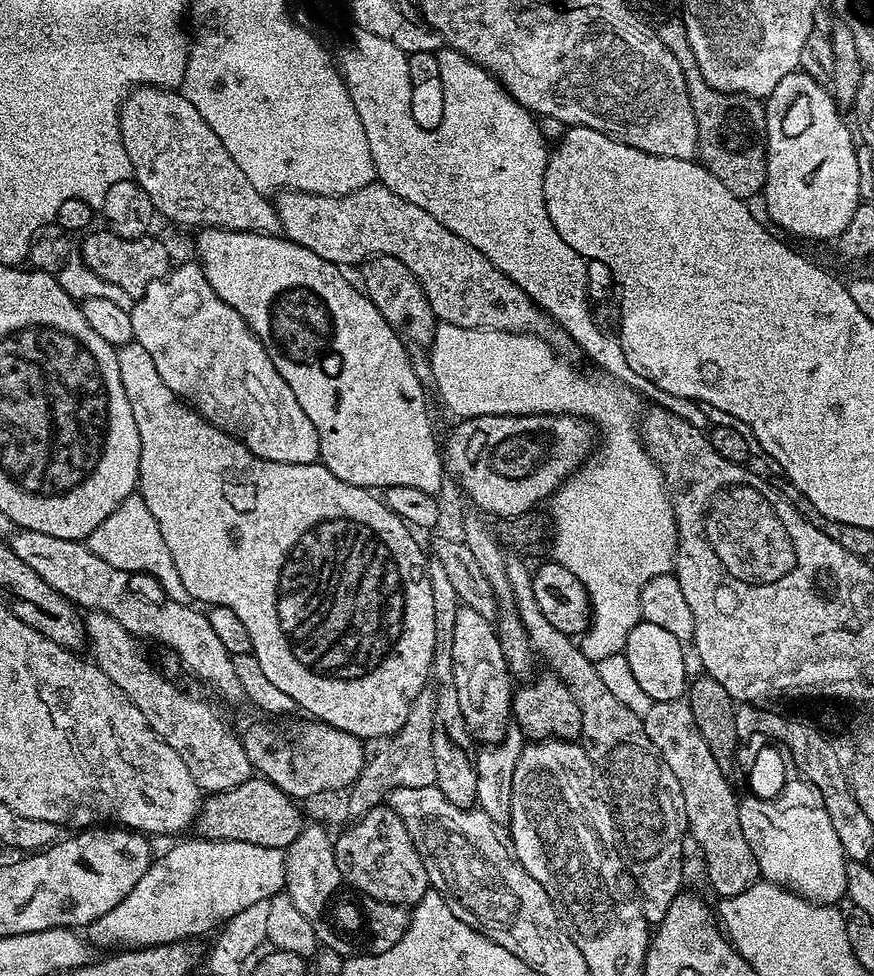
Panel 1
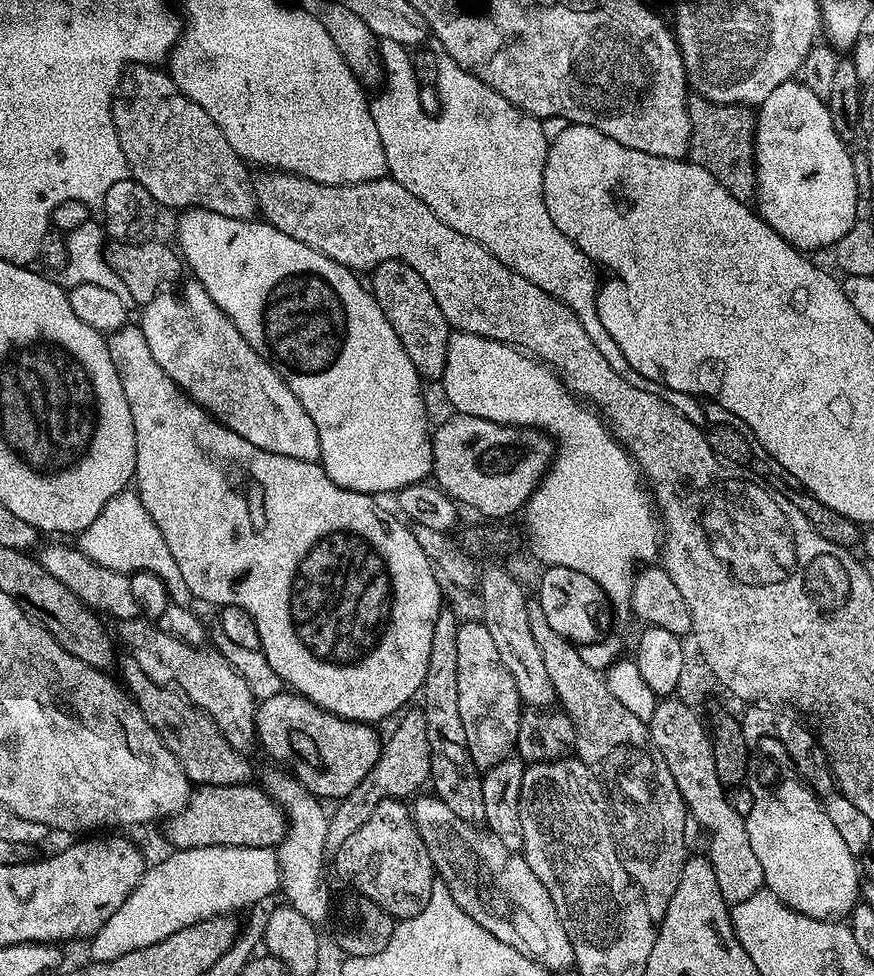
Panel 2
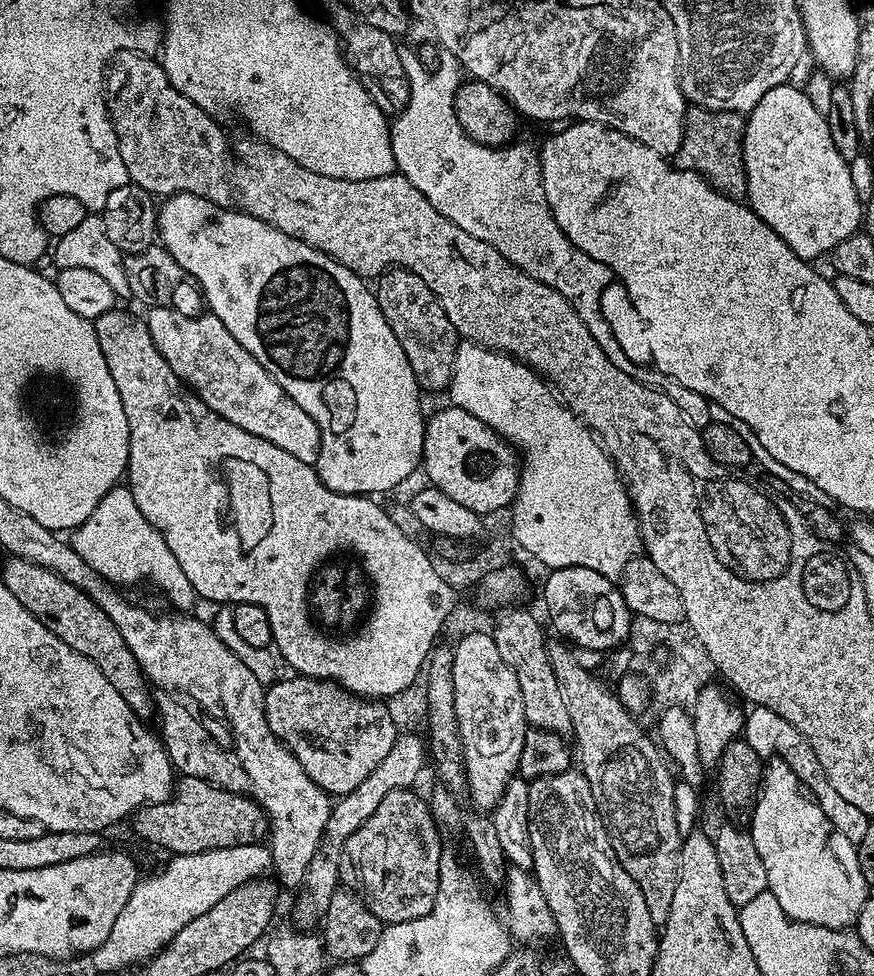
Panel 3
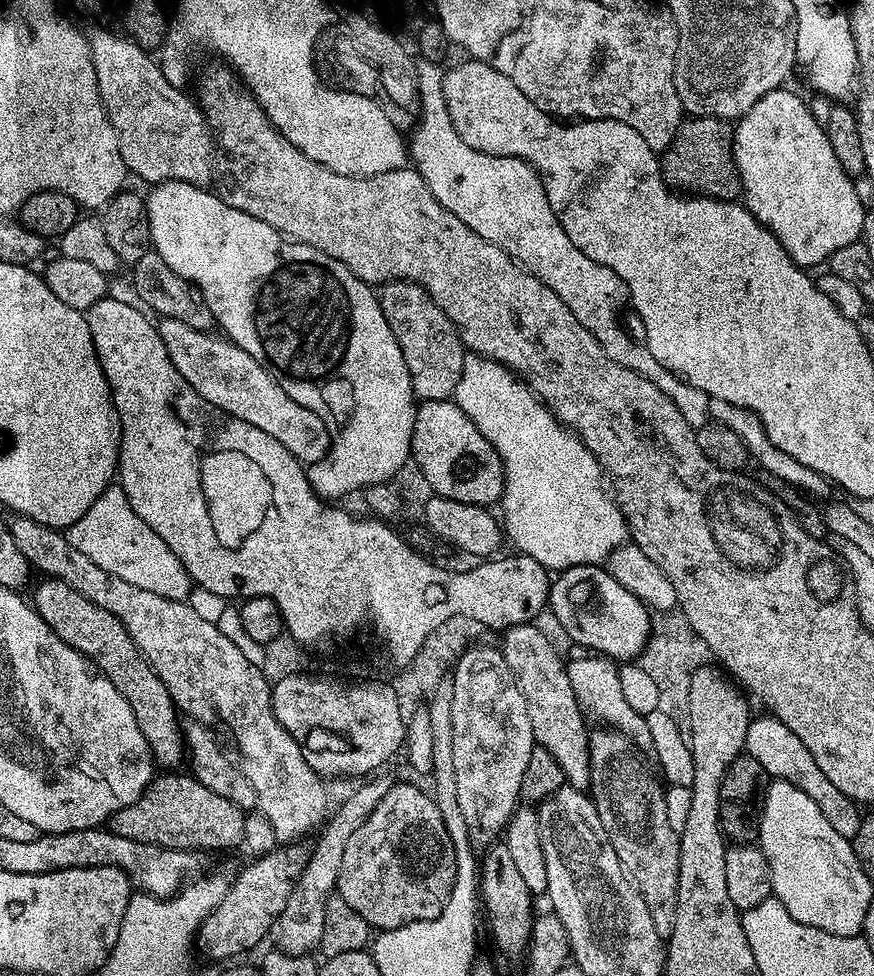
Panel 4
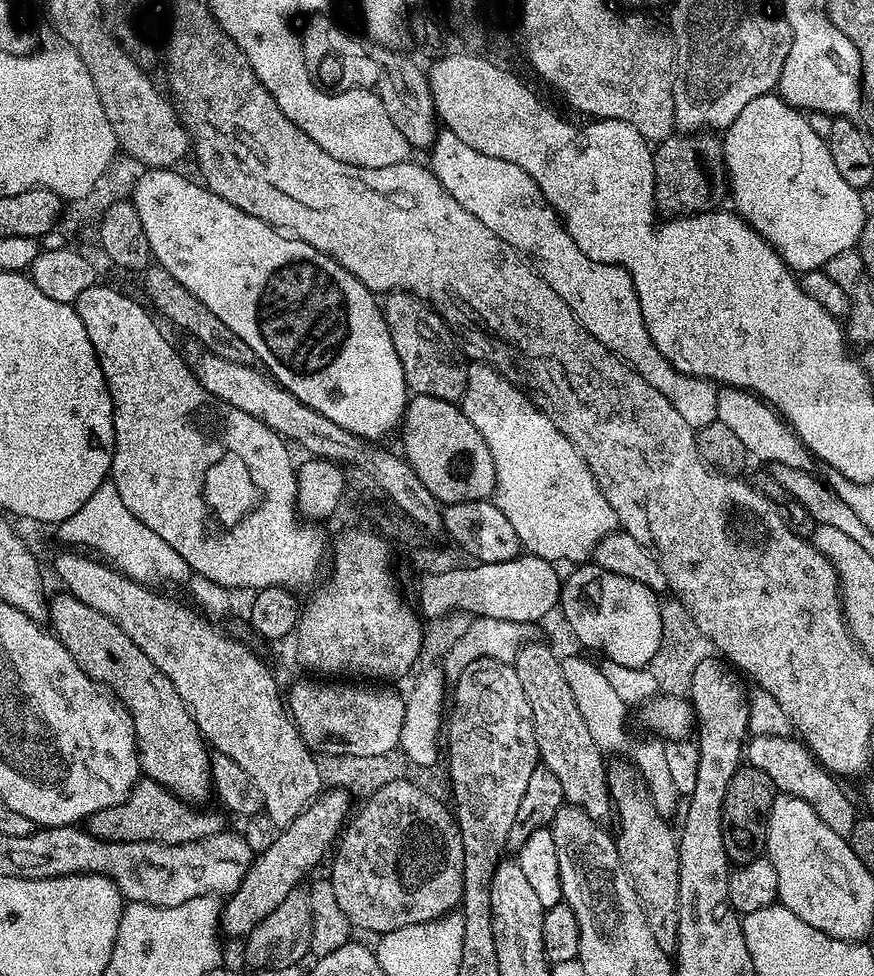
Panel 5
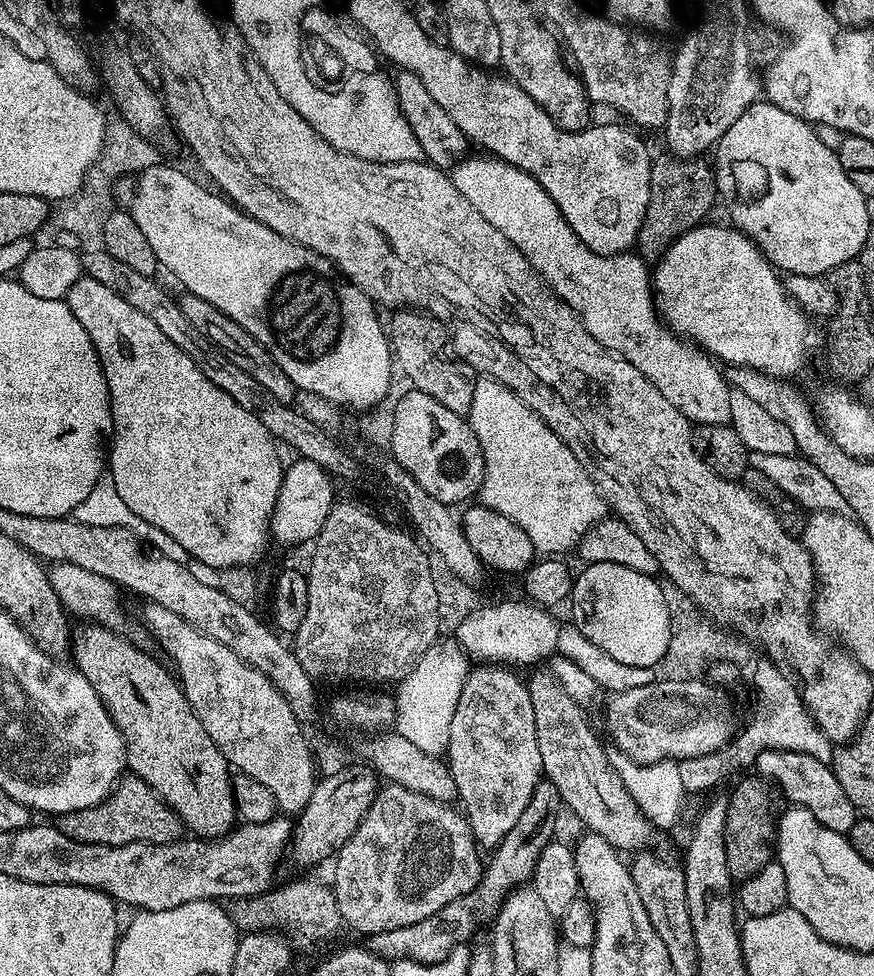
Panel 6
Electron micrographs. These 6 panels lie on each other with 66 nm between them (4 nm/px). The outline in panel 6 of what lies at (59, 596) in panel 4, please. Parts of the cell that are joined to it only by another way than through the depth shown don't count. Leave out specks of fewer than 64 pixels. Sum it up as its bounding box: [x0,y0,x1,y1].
[70,622,237,838]

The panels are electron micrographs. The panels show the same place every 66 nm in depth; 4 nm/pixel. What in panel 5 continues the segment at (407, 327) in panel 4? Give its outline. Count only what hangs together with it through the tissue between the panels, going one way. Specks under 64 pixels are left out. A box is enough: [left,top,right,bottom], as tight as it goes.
[382,292,469,402]

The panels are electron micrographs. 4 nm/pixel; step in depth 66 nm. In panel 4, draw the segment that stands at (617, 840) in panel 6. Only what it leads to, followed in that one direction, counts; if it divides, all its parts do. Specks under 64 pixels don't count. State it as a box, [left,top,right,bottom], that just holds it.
[502,623,590,790]

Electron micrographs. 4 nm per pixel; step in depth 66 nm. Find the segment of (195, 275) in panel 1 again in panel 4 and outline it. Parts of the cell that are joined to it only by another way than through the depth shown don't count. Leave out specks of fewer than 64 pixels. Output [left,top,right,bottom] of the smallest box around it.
[158,319,332,466]

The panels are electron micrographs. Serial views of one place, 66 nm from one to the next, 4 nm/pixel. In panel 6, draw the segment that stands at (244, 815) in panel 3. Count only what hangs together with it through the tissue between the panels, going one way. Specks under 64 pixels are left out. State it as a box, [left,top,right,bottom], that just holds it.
[54,774,185,846]

